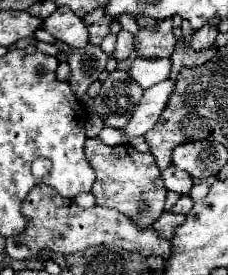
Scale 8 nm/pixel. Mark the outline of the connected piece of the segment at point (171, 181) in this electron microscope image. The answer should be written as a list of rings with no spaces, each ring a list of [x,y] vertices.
[[[168,167],[162,171],[162,179],[168,191],[174,191],[178,195],[188,195],[190,189],[194,187],[192,177],[188,177],[188,173],[176,169],[176,167]]]

